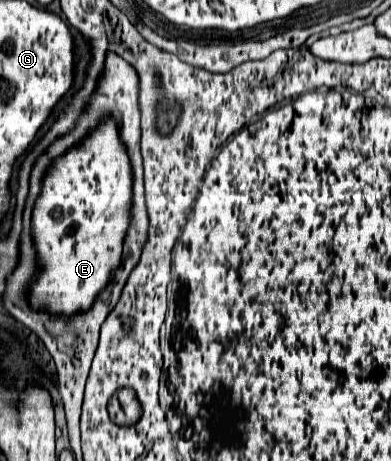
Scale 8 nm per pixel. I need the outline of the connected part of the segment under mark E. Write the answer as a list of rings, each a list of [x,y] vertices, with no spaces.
[[[105,121],[99,129],[85,139],[83,145],[73,147],[59,157],[43,179],[43,193],[39,195],[33,211],[33,237],[39,253],[43,273],[31,283],[31,305],[51,313],[63,311],[65,315],[87,311],[97,293],[109,283],[113,271],[121,263],[121,245],[129,225],[131,209],[131,165],[123,143],[119,141],[113,121]]]

